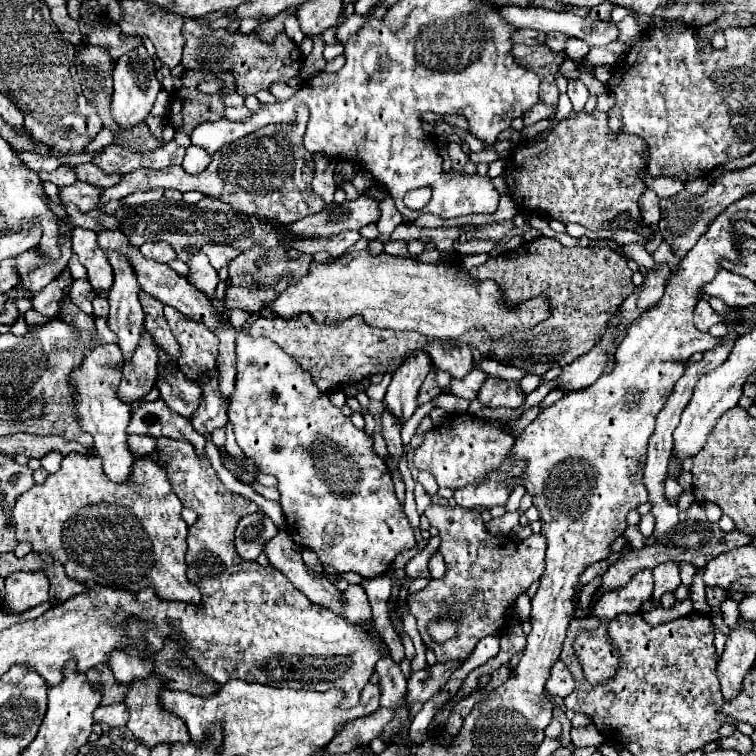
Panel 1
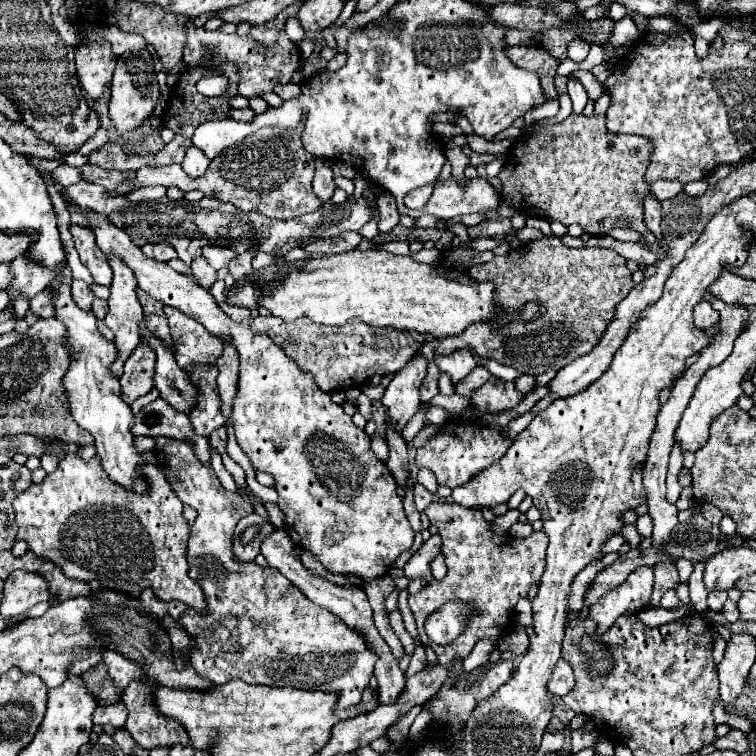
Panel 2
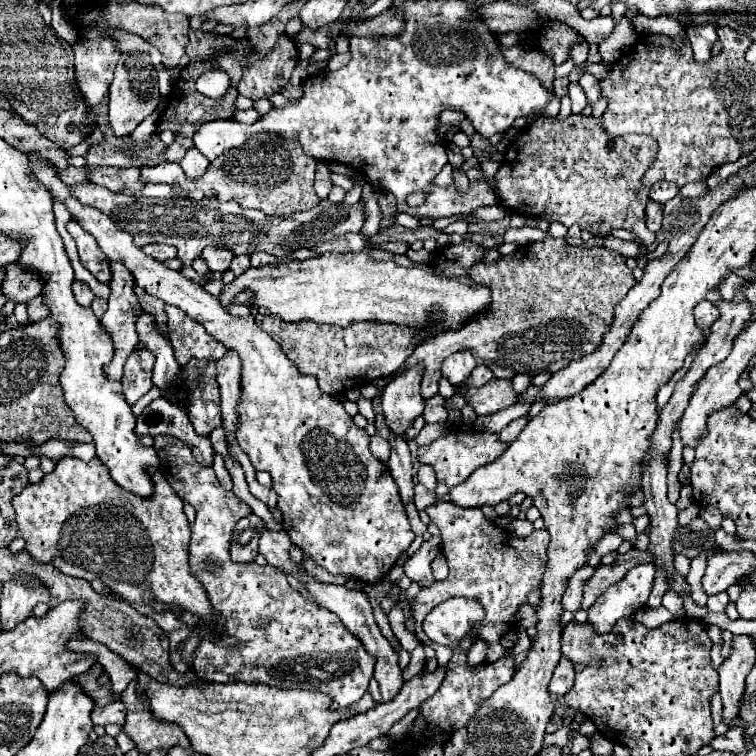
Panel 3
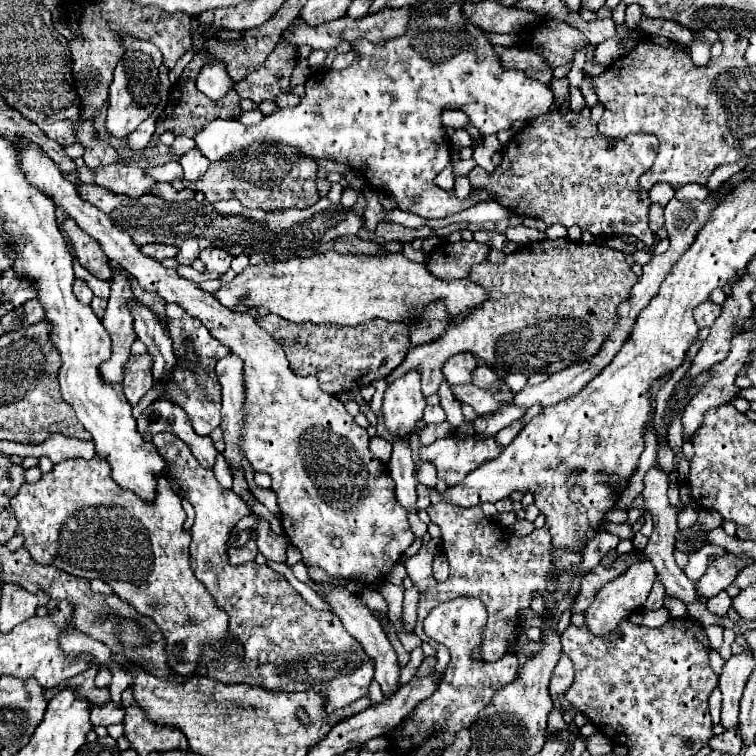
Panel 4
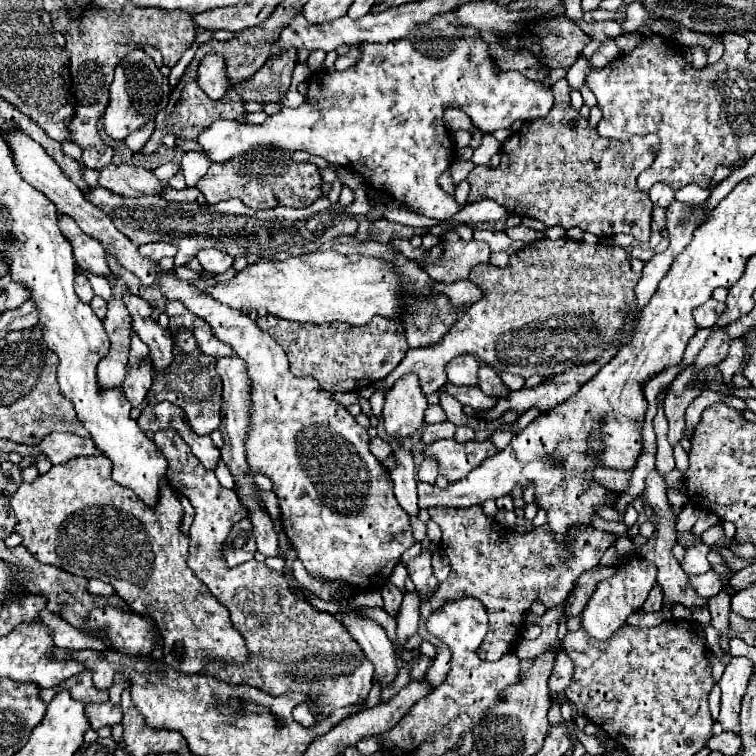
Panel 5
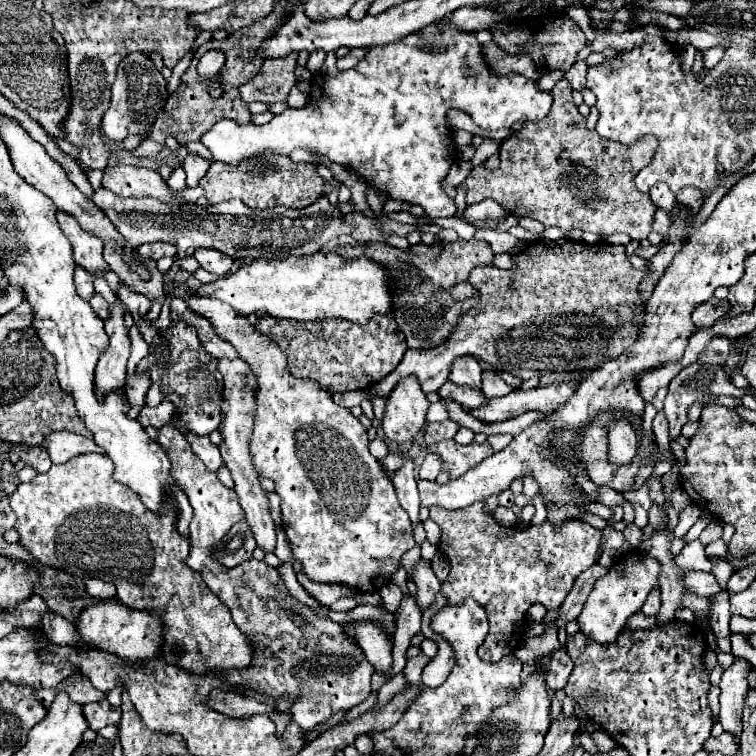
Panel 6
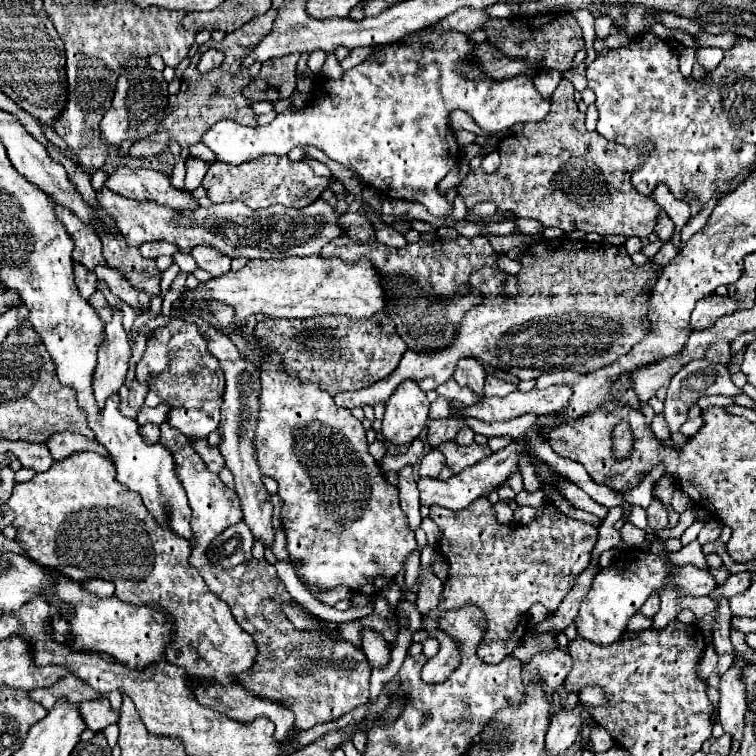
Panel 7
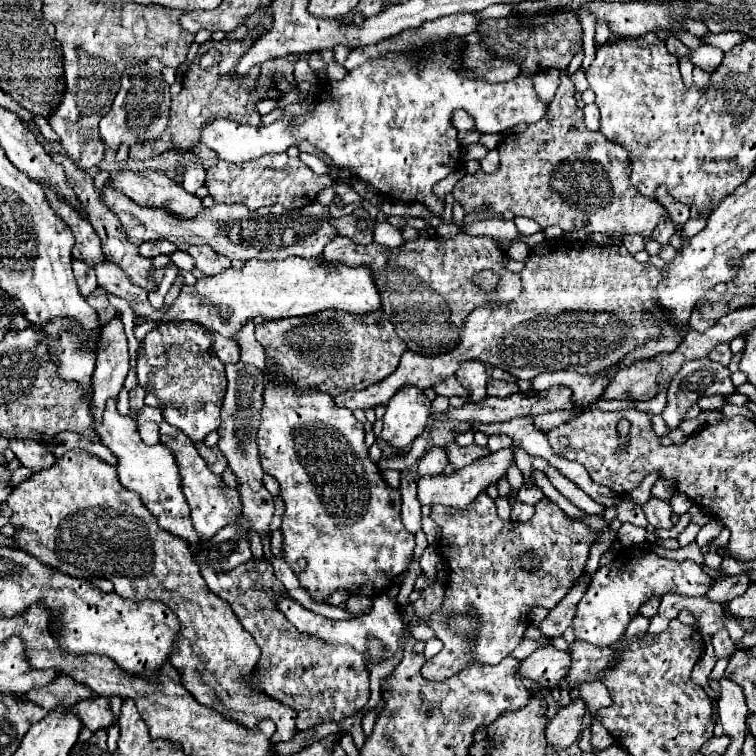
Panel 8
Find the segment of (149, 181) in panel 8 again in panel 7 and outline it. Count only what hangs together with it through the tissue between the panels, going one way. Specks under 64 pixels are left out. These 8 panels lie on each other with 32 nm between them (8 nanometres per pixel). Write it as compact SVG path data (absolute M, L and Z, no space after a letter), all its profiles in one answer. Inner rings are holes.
M126 166L118 168L108 176L106 188L132 200L152 200L180 212L194 212L200 206L198 200L194 196L188 196L186 190L174 188L166 174L154 170L130 170Z

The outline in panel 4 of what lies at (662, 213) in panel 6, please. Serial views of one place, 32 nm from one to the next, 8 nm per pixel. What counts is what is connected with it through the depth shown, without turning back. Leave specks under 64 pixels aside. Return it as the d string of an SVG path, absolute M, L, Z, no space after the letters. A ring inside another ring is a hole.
M652 204L650 208L650 230L658 232L664 226L664 208L660 204Z

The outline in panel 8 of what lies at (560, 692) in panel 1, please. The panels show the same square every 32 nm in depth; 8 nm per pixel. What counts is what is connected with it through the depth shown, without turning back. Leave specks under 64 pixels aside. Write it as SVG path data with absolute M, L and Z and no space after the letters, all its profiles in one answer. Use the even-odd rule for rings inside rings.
M542 646L528 658L518 662L516 676L528 680L538 688L554 688L558 680L570 670L570 654L556 650L554 646Z

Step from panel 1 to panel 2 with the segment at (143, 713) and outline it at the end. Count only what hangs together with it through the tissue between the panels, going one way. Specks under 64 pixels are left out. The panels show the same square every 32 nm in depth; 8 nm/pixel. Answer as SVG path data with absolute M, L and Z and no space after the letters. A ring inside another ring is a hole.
M130 682L122 694L122 702L128 708L126 730L136 740L140 748L152 750L158 746L190 746L190 738L176 720L166 720L160 716L152 704L152 692L148 684Z

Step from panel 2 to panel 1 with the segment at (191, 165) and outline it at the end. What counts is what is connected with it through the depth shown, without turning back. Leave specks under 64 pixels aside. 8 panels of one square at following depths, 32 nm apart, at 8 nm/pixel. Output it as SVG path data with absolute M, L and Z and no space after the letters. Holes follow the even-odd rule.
M190 146L190 148L186 150L182 168L184 168L188 174L196 176L196 174L204 172L204 168L208 168L208 164L210 164L208 154L206 154L202 148L198 148L198 146Z

